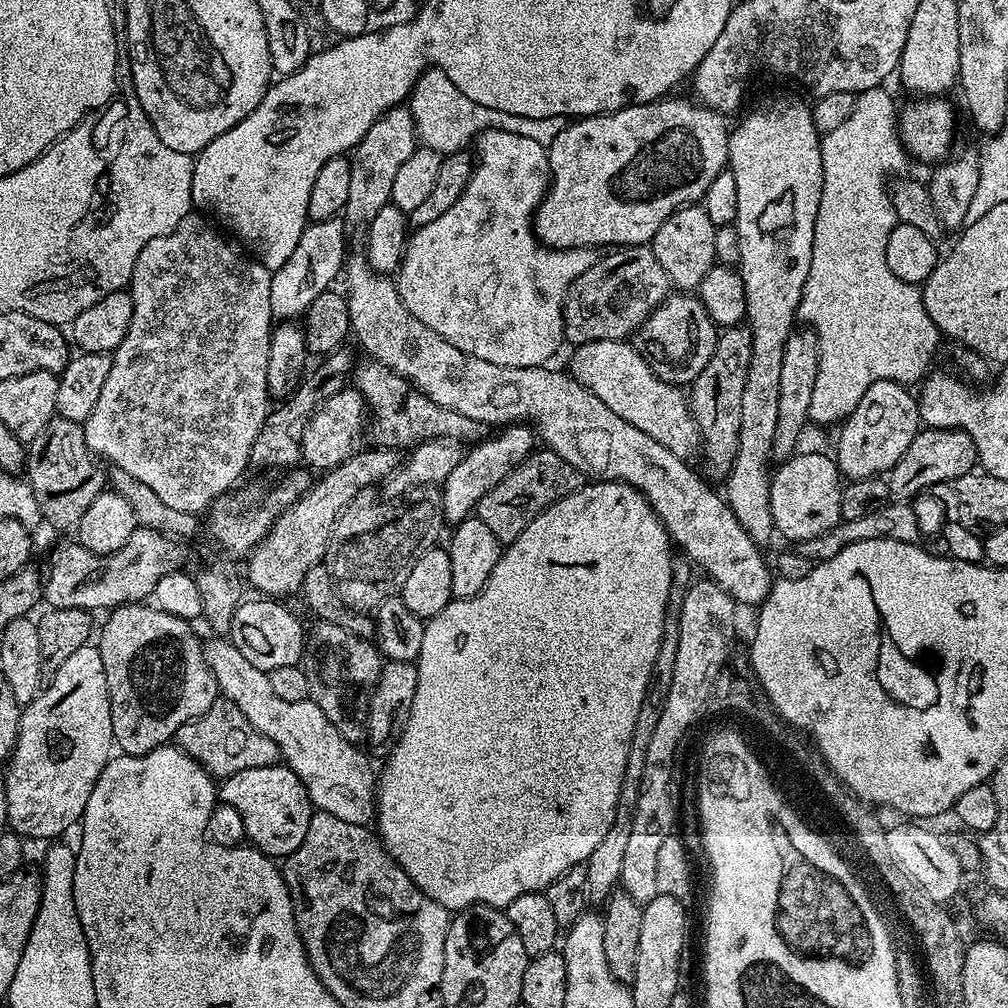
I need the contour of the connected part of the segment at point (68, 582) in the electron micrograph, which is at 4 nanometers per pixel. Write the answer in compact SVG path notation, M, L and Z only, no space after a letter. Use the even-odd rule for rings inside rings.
M137 526L134 534L130 534L130 538L126 542L126 546L122 546L122 550L118 550L109 556L99 556L90 550L86 550L79 542L71 542L72 544L64 544L61 548L56 548L52 552L52 561L48 564L48 576L42 580L42 596L47 603L54 608L87 608L89 610L97 610L96 608L104 608L103 610L111 610L118 608L122 604L139 605L141 602L155 593L158 582L166 574L181 571L184 560L183 543L177 542L173 537L158 534L158 530L150 530L149 528L141 528Z

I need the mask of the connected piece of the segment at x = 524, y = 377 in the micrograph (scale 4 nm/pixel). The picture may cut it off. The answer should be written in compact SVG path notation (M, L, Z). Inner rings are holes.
M349 255L342 273L342 284L346 289L348 298L348 313L352 323L350 332L356 340L365 348L367 355L379 364L385 364L390 370L394 370L402 378L406 378L413 388L426 394L430 402L442 406L446 410L454 410L466 418L485 426L507 426L527 422L534 429L535 435L544 439L543 443L551 448L558 458L566 458L574 470L578 470L593 481L618 480L622 484L628 484L640 491L648 504L654 510L654 514L664 523L664 529L675 547L680 548L685 557L693 565L700 564L701 573L706 574L707 579L714 581L722 590L726 590L736 601L737 605L752 604L758 606L766 597L774 583L774 572L764 561L760 553L757 541L742 527L738 518L734 518L732 507L727 499L720 496L704 484L696 474L689 461L678 458L662 446L662 442L654 442L650 434L638 430L638 426L630 426L626 418L618 418L602 398L590 394L577 380L572 379L567 371L551 372L551 367L543 368L519 368L518 366L494 366L494 362L485 362L482 358L474 358L458 346L450 346L442 334L434 334L430 326L418 322L410 310L402 302L395 283L387 275L375 272L368 265L363 255Z

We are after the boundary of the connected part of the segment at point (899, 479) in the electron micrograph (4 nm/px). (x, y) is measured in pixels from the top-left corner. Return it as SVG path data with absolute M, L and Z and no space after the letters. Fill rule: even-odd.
M925 427L916 435L914 442L910 442L906 454L898 458L892 471L887 473L888 495L900 502L911 501L932 490L932 487L935 489L943 486L948 481L973 471L977 464L976 447L970 434L966 434L961 428Z

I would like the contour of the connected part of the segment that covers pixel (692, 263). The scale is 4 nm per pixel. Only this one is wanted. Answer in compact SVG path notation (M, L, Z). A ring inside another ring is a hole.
M689 206L680 208L662 226L658 226L658 234L650 242L651 250L662 264L669 276L671 287L676 290L699 289L702 278L706 278L706 270L710 270L717 263L714 254L714 234L717 225L710 222L710 214L706 214L703 206Z

